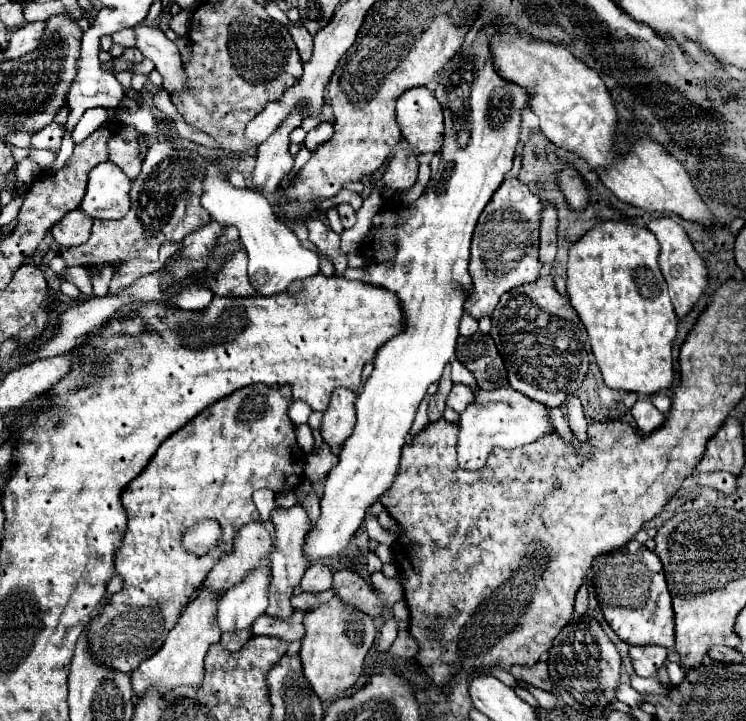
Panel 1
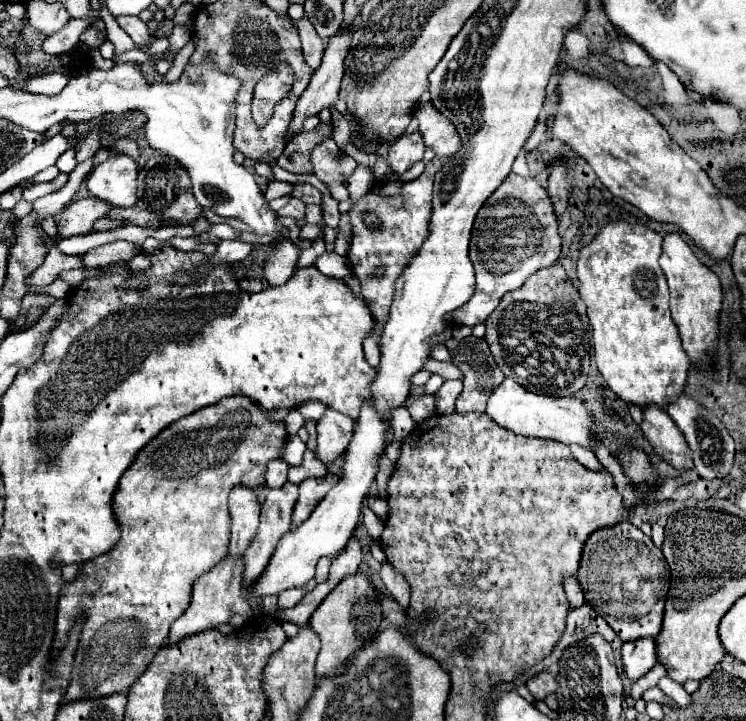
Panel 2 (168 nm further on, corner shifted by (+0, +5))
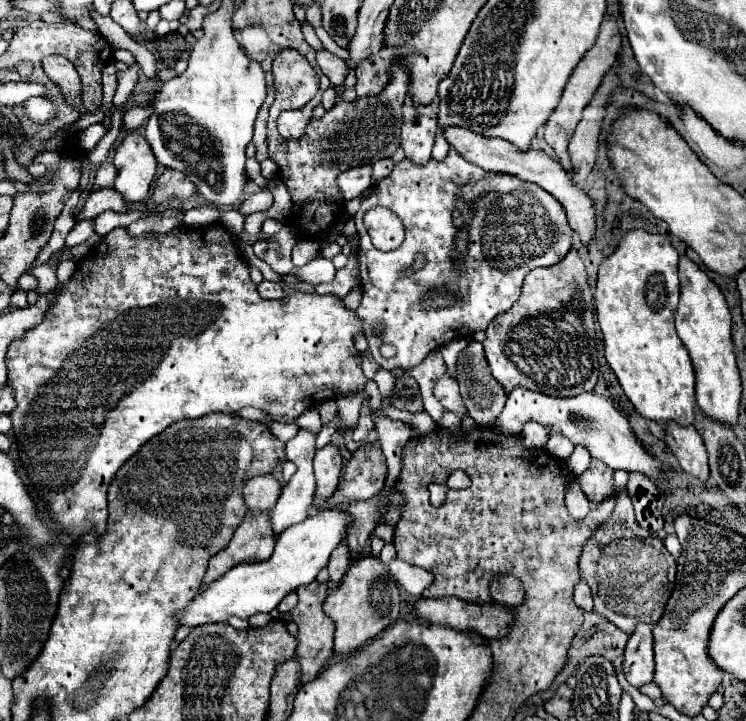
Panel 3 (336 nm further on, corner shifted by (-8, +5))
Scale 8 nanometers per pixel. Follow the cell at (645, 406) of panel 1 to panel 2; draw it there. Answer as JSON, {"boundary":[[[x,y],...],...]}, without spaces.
{"boundary":[[[658,406],[644,408],[642,432],[648,438],[648,442],[652,444],[654,452],[658,456],[662,456],[678,472],[686,472],[686,470],[694,468],[686,438],[682,434],[682,430],[666,414],[666,410],[662,410]]]}

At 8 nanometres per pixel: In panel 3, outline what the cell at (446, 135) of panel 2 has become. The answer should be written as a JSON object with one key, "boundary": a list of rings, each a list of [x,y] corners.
{"boundary":[[[446,126],[442,130],[446,142],[468,162],[484,168],[486,172],[504,172],[504,174],[514,174],[526,182],[532,182],[532,184],[538,184],[540,188],[544,188],[546,192],[550,192],[556,200],[562,202],[564,210],[566,210],[566,216],[568,216],[568,222],[572,226],[572,230],[576,230],[580,234],[580,240],[584,244],[590,242],[592,238],[592,232],[594,232],[594,202],[582,192],[580,186],[576,186],[566,170],[556,162],[552,160],[548,154],[544,154],[542,150],[528,150],[528,152],[520,152],[516,150],[512,144],[508,142],[502,142],[500,138],[484,138],[480,134],[474,134],[470,132],[468,128],[460,128],[460,126]]]}

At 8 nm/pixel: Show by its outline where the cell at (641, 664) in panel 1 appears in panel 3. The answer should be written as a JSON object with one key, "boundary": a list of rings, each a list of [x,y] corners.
{"boundary":[[[636,626],[630,634],[624,652],[624,676],[626,680],[640,688],[654,680],[654,654],[652,654],[652,626]]]}

